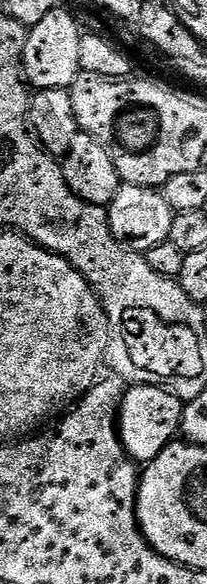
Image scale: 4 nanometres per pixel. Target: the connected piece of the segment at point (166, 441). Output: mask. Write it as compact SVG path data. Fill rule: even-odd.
M136 384L127 387L122 395L122 405L118 408L118 430L122 445L130 459L145 466L155 460L167 446L175 443L182 427L184 401L168 388L151 384Z

